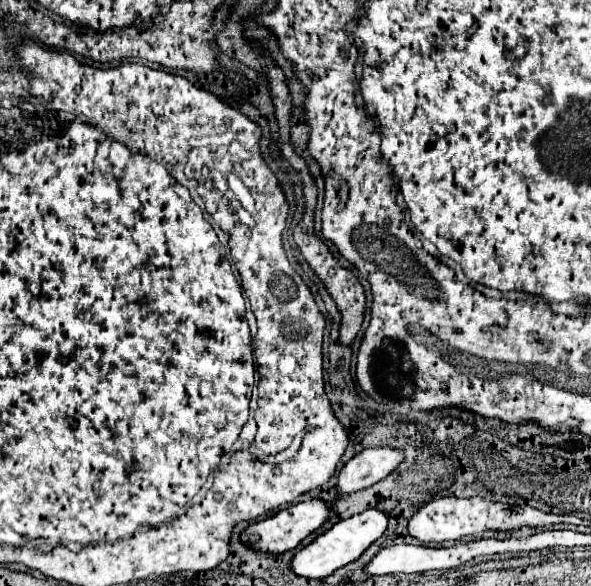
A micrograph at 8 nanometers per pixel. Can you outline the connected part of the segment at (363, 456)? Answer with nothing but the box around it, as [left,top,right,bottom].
[337,447,403,497]

